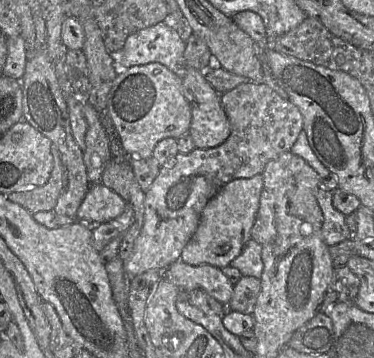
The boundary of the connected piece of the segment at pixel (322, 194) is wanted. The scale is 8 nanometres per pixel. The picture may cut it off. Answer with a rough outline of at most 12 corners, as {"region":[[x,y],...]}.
{"region":[[333,191],[315,193],[323,213],[322,238],[328,247],[354,235],[346,216],[333,206]]}

